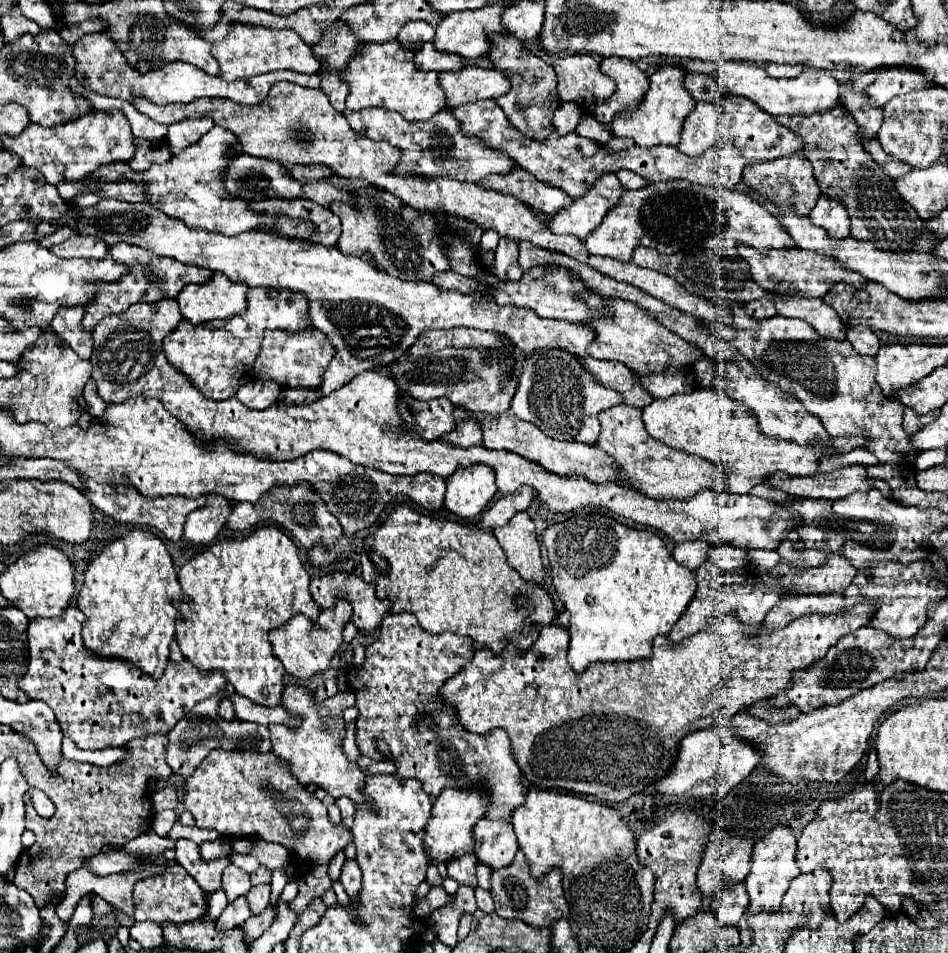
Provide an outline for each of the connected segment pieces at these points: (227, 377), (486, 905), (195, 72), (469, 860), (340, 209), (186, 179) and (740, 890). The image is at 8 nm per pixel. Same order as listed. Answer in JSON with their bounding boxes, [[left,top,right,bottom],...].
[[164,287,314,399],[474,887,494,913],[72,33,320,105],[448,853,478,889],[332,187,450,283],[58,125,262,235],[714,883,748,927]]

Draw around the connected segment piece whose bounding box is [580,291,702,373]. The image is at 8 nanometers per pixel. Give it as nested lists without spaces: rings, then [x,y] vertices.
[[[580,293],[580,299],[594,311],[600,313],[602,309],[608,309],[608,315],[594,317],[592,321],[586,321],[584,325],[594,331],[594,341],[588,345],[588,355],[596,359],[606,361],[622,361],[628,367],[636,369],[638,373],[656,373],[658,369],[666,367],[684,367],[694,363],[702,357],[702,351],[696,345],[686,343],[676,333],[662,327],[652,315],[648,315],[644,309],[636,307],[634,303],[622,301],[622,299],[608,299],[594,293]]]

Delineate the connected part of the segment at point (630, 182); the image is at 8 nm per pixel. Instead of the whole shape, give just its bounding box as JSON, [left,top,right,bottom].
[616,171,650,189]

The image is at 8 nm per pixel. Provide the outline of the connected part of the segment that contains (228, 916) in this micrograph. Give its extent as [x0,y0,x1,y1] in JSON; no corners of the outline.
[216,897,250,931]

